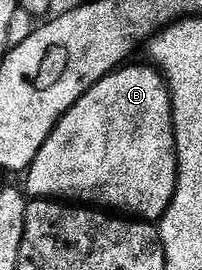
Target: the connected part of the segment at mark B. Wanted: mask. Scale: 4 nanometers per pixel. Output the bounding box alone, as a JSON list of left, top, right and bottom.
[23,64,177,223]

